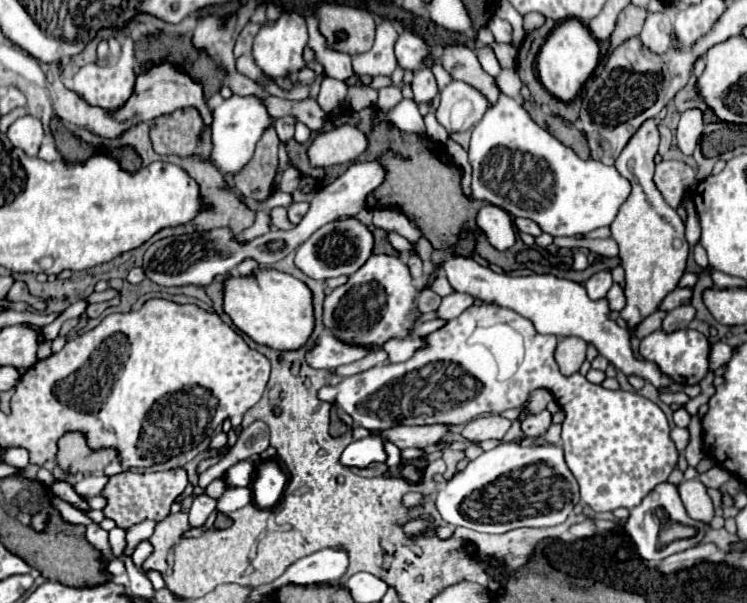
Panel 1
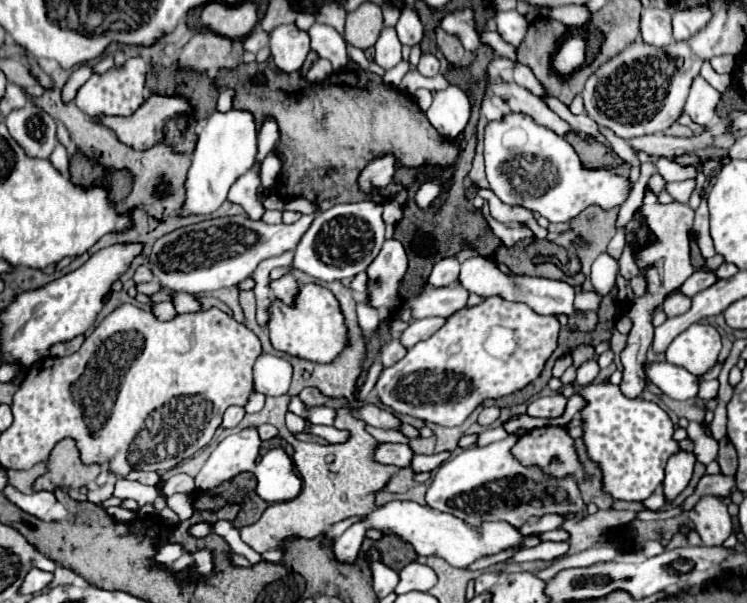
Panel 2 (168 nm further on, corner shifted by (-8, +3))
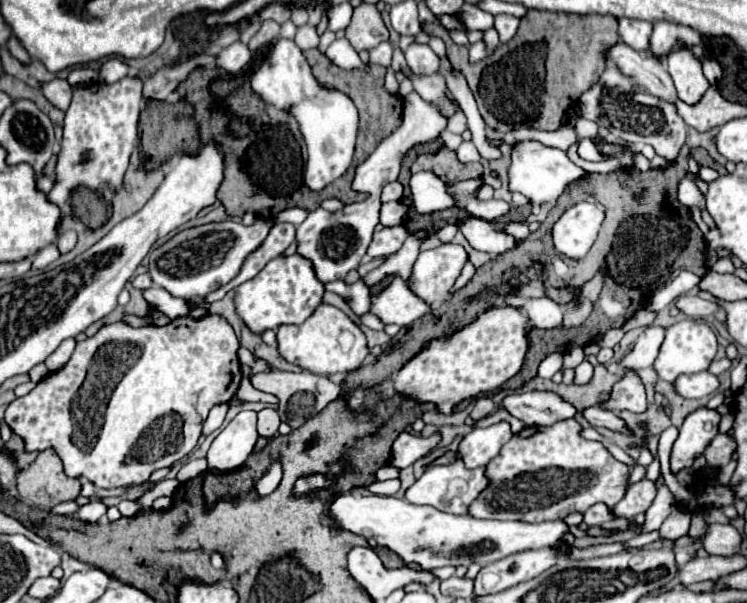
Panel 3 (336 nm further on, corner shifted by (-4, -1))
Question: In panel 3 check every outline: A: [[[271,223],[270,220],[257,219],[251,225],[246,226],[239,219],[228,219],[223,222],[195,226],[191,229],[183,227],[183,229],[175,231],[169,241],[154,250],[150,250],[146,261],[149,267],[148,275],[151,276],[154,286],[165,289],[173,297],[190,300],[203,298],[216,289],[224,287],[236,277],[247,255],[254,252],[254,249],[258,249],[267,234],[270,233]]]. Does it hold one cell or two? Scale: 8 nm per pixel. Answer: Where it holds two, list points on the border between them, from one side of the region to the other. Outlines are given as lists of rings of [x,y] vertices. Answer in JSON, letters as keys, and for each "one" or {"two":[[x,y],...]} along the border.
{"A":"one"}

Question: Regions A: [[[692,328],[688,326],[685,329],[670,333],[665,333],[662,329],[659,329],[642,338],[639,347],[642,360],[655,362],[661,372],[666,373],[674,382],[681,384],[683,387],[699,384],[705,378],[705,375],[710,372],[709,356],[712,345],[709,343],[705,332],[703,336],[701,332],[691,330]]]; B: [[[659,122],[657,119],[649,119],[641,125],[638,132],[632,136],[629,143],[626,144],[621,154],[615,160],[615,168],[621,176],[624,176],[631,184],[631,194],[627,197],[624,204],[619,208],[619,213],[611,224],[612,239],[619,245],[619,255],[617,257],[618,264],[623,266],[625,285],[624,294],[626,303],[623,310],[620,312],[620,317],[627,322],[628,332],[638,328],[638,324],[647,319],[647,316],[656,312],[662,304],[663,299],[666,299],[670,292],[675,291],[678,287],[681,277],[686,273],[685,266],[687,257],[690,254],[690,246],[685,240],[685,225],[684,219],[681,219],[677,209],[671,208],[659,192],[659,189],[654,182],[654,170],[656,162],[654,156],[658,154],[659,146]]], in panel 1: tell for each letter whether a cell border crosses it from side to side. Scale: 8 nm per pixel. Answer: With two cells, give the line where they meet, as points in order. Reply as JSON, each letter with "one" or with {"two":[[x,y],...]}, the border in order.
{"A":"one","B":"one"}

